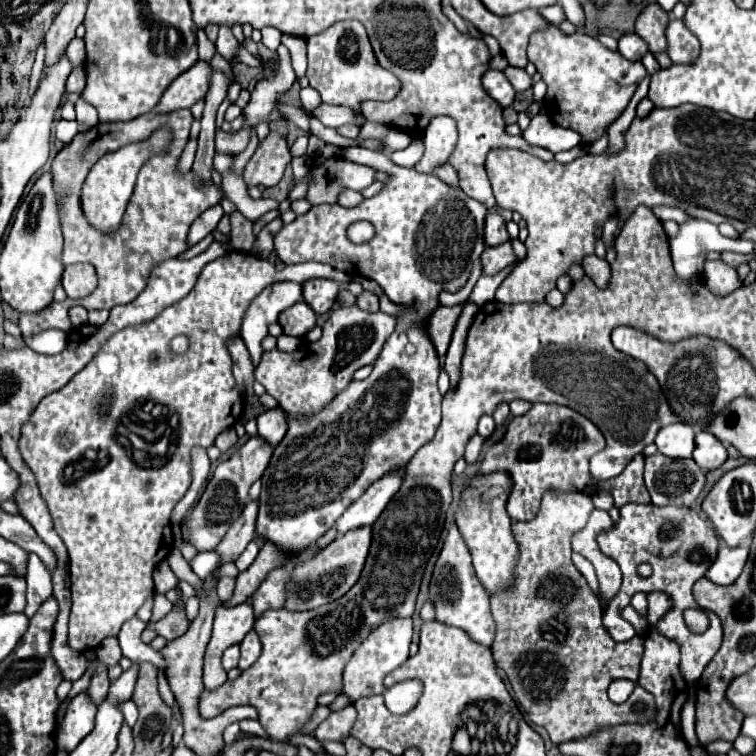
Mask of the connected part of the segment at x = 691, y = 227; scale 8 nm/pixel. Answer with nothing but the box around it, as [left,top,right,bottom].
[669,219,753,281]

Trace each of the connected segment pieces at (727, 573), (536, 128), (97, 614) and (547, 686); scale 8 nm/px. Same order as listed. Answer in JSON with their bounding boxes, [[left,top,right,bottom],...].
[[707,535,750,585],[523,115,581,153],[19,250,349,651],[491,489,657,745]]

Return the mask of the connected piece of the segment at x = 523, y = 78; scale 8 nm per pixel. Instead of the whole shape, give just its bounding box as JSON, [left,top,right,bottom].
[503,65,531,91]

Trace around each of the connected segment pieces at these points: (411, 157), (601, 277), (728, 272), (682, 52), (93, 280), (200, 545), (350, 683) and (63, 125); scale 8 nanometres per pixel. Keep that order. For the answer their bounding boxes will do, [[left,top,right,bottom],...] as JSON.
[[391,140,424,168],[583,254,611,288],[705,261,741,293],[667,19,701,63],[63,265,97,299],[187,435,273,551],[343,617,413,701],[55,119,79,143]]

